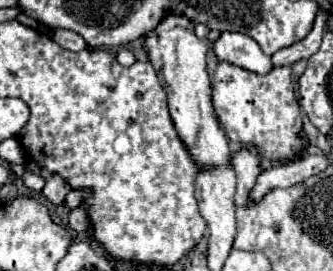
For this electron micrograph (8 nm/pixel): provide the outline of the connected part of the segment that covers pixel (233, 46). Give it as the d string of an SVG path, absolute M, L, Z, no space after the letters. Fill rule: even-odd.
M221 33L221 37L213 43L217 61L227 61L247 71L265 75L273 69L271 57L261 51L261 47L243 33Z

